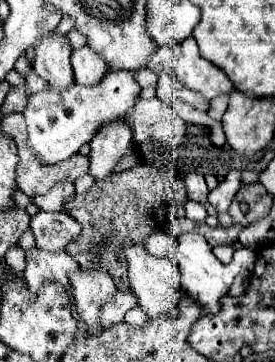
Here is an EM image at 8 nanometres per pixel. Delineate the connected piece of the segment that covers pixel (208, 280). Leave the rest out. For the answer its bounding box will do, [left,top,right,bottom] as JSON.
[172,233,257,313]

